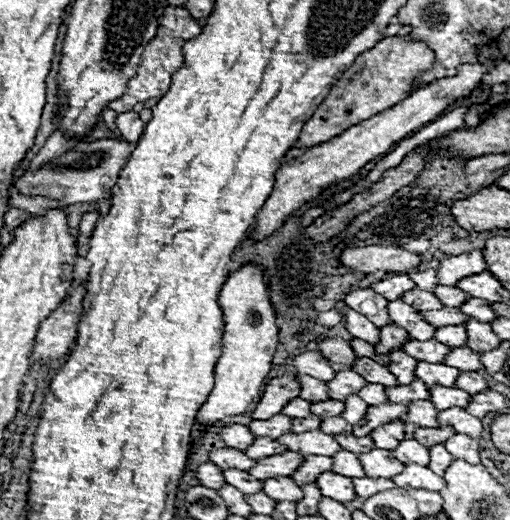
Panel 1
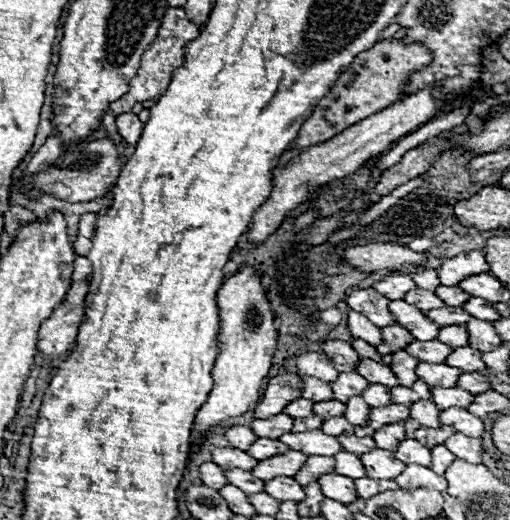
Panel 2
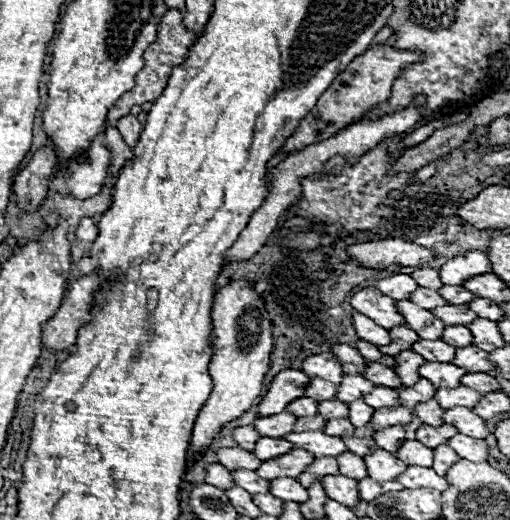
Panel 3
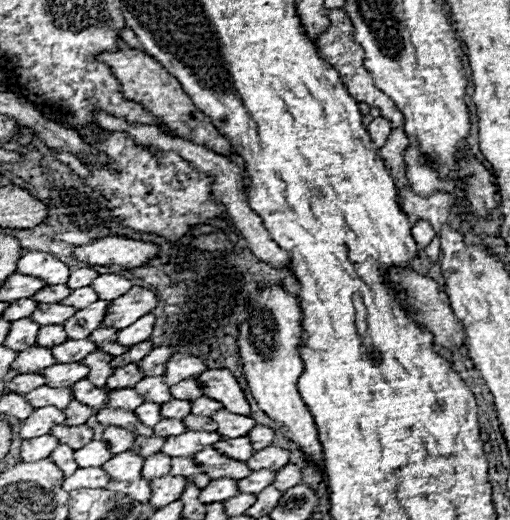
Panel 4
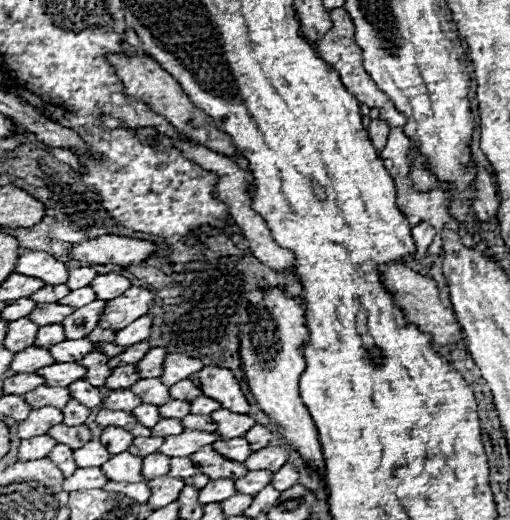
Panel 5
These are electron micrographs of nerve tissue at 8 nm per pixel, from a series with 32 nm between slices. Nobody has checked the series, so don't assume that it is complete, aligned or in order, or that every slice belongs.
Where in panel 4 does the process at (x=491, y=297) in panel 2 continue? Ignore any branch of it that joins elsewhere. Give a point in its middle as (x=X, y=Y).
(x=18, y=286)

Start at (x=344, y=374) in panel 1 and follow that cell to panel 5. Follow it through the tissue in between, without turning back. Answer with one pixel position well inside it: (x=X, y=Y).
(x=151, y=391)

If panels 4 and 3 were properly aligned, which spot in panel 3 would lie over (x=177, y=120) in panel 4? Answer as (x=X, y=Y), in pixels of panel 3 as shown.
(x=332, y=120)

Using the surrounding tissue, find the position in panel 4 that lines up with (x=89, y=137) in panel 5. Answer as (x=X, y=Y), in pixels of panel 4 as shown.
(x=89, y=137)

